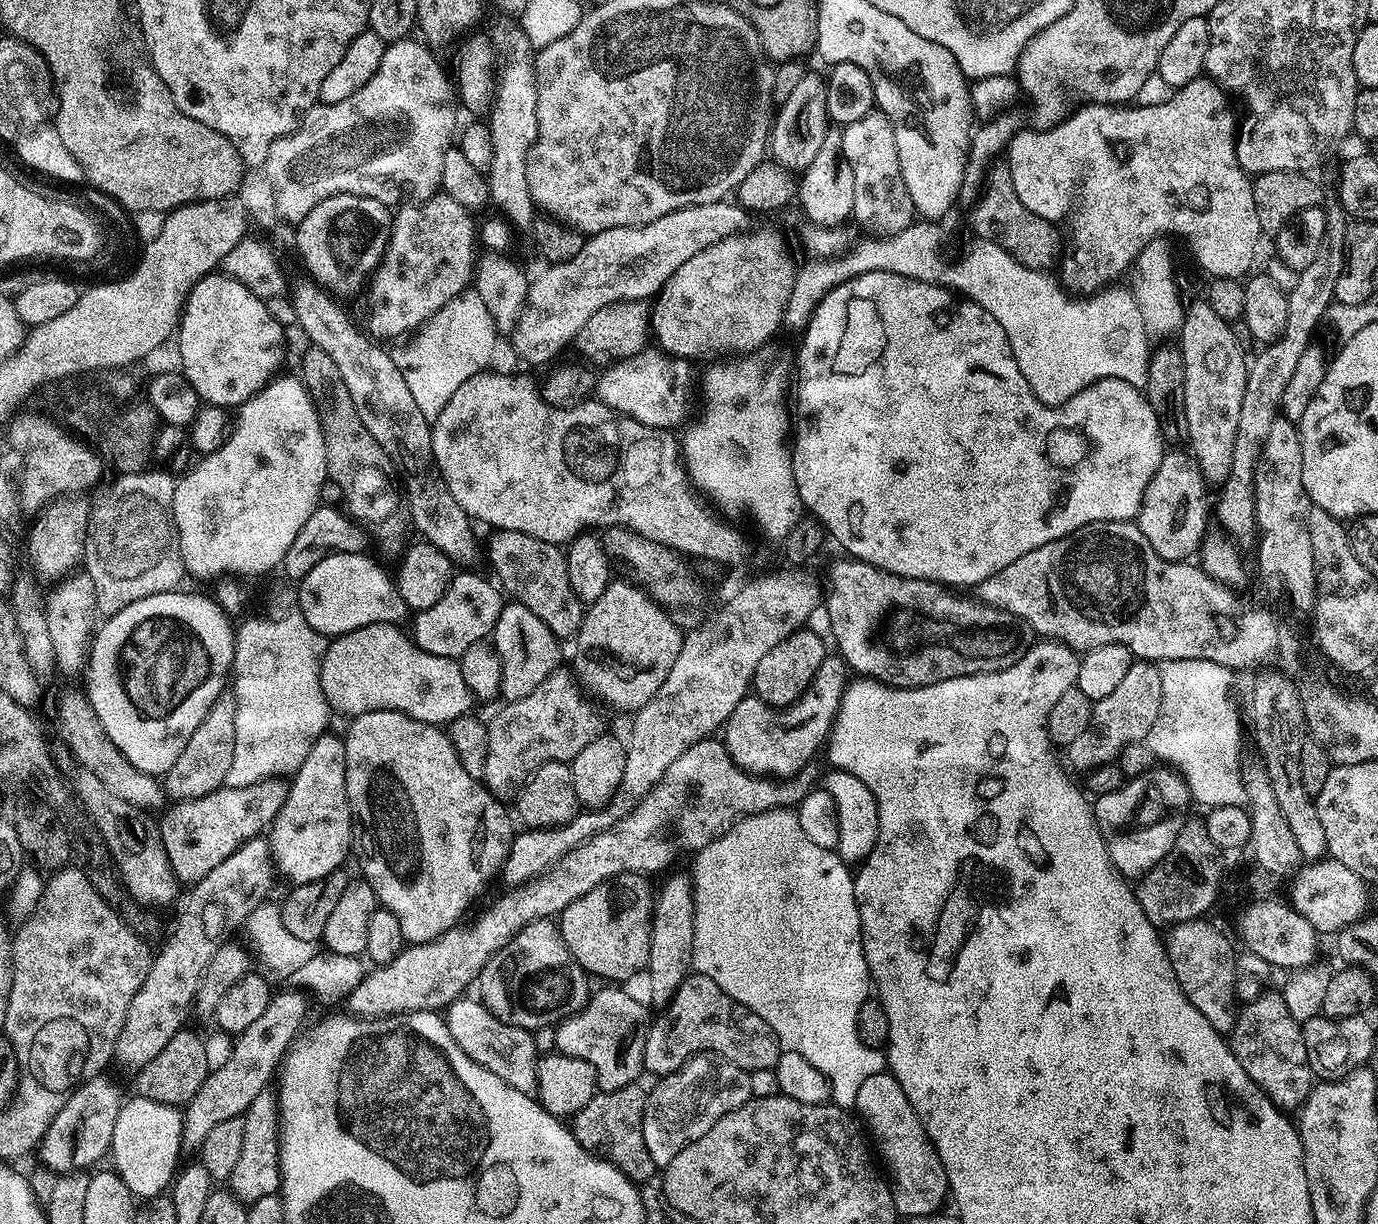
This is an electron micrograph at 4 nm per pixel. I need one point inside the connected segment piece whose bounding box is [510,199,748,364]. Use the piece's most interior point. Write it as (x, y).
(618, 264)

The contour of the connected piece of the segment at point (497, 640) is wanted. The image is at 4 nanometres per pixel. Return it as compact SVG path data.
M515 602L505 603L490 640L502 662L500 696L505 701L526 698L526 694L538 690L545 678L557 671L561 641L549 630L546 622L542 622L534 610L526 610L526 606Z

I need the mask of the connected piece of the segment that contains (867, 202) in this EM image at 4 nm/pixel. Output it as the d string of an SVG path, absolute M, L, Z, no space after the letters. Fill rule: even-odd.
M879 110L866 114L866 118L858 118L858 122L843 125L840 132L842 138L842 154L844 160L850 162L850 170L854 170L854 210L853 221L857 220L872 238L893 236L898 230L906 230L918 216L914 206L914 198L910 198L910 190L906 190L906 178L902 178L902 166L898 162L898 142L894 142L894 126L890 126L890 118Z

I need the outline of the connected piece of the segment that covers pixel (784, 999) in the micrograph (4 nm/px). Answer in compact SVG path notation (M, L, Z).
M788 806L766 810L762 814L754 814L737 820L730 831L707 844L701 852L695 853L694 860L696 860L696 865L690 869L694 908L692 968L701 972L706 978L714 978L714 982L718 982L718 986L722 986L722 990L726 990L730 998L754 1010L754 1014L758 1014L758 1018L762 1018L762 1022L770 1026L770 1030L774 1030L783 1051L802 1054L802 1058L806 1058L810 1066L818 1066L818 1070L822 1070L832 1091L831 1103L845 1110L855 1109L858 1090L862 1082L866 1082L866 1078L872 1077L873 1074L885 1071L886 1056L879 1048L866 1047L862 1038L858 1038L856 1029L858 1010L862 1010L862 1006L870 999L870 977L862 946L860 915L854 894L853 869L841 861L833 849L823 849L822 846L806 838L797 813Z

